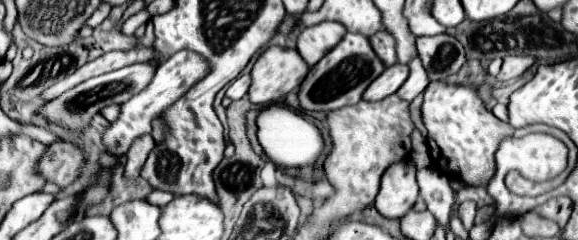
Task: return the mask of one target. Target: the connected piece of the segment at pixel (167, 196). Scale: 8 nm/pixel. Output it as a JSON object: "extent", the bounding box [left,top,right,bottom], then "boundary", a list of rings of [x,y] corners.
{"extent":[146,190,174,206],"boundary":[[[152,190],[148,196],[146,196],[146,200],[150,202],[150,204],[154,204],[154,206],[164,206],[164,204],[168,204],[170,200],[174,198],[174,194],[170,194],[170,192],[162,192],[162,190]]]}

